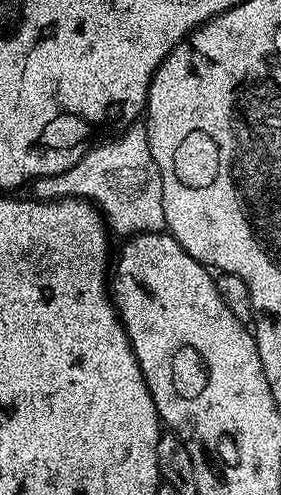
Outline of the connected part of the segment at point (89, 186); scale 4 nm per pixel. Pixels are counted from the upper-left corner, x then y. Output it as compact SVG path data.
M137 120L125 126L109 142L85 149L82 160L70 167L65 174L37 178L35 197L40 200L79 198L95 204L111 233L131 236L134 234L159 234L166 227L166 208L162 176L148 143L148 127Z

